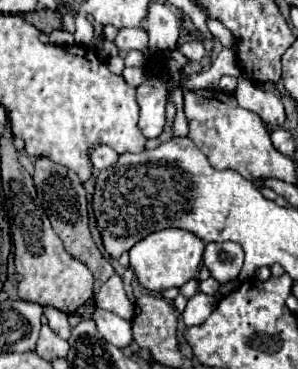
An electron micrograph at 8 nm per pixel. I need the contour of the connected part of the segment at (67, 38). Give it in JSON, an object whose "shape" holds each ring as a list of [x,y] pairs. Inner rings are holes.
{"shape":[[[58,29],[49,34],[49,42],[55,45],[73,45],[75,44],[73,34],[66,30]]]}

